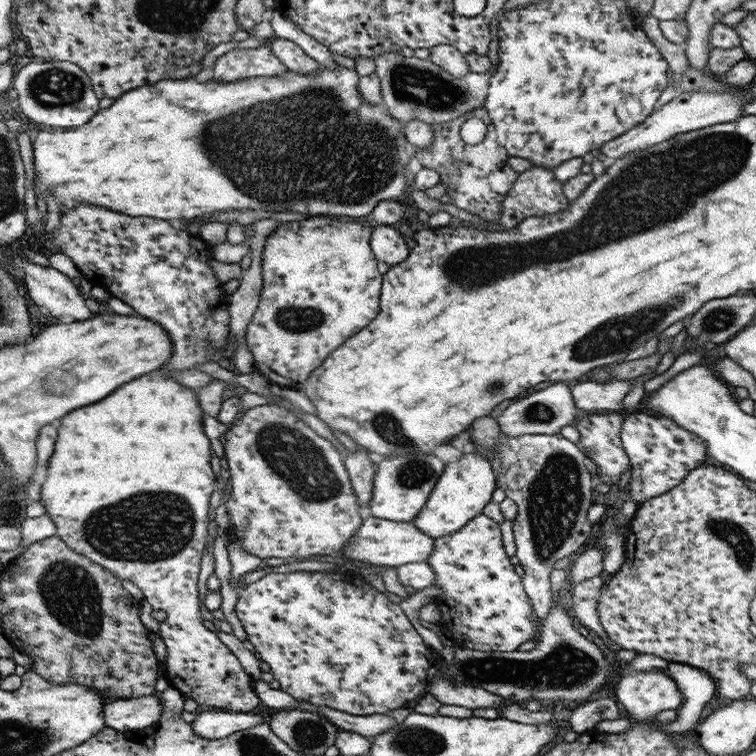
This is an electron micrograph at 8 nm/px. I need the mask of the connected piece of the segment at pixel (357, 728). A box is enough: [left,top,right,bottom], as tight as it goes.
[318,706,396,738]

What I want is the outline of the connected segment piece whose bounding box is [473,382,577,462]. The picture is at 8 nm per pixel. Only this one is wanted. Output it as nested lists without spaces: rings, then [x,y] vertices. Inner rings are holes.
[[[560,382],[560,384],[552,384],[543,388],[542,390],[536,391],[523,397],[520,400],[510,402],[508,407],[505,410],[502,410],[502,413],[495,419],[500,425],[500,434],[497,437],[496,442],[492,448],[486,449],[480,444],[474,445],[474,452],[476,454],[482,454],[484,458],[488,458],[489,462],[494,460],[494,456],[498,454],[498,446],[500,446],[500,440],[506,436],[522,436],[522,434],[558,434],[562,427],[566,425],[573,424],[576,420],[577,407],[573,402],[571,388],[566,382]]]

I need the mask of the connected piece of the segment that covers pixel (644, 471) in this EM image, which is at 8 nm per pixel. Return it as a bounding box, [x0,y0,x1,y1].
[620,414,708,506]

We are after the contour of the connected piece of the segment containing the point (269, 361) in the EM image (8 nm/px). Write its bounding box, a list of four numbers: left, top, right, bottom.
[246,216,383,388]

